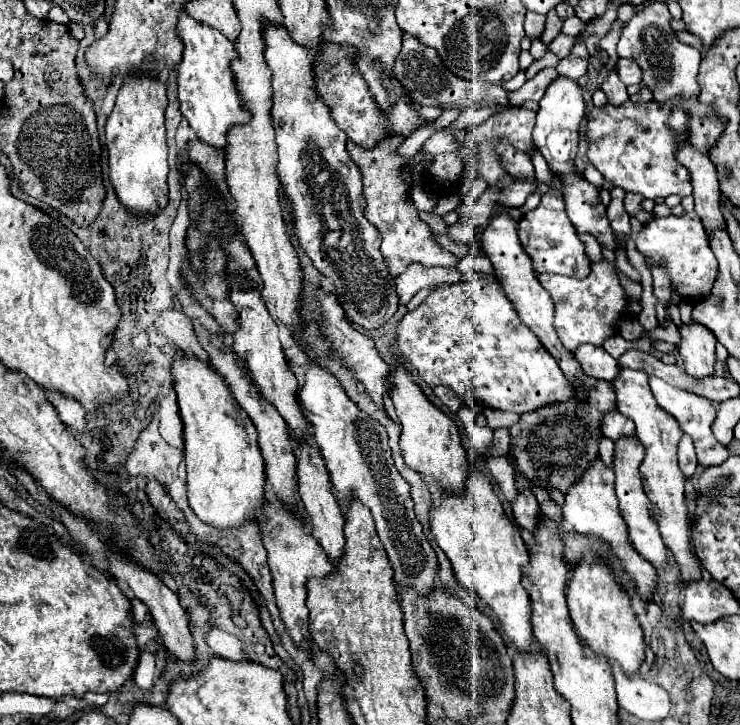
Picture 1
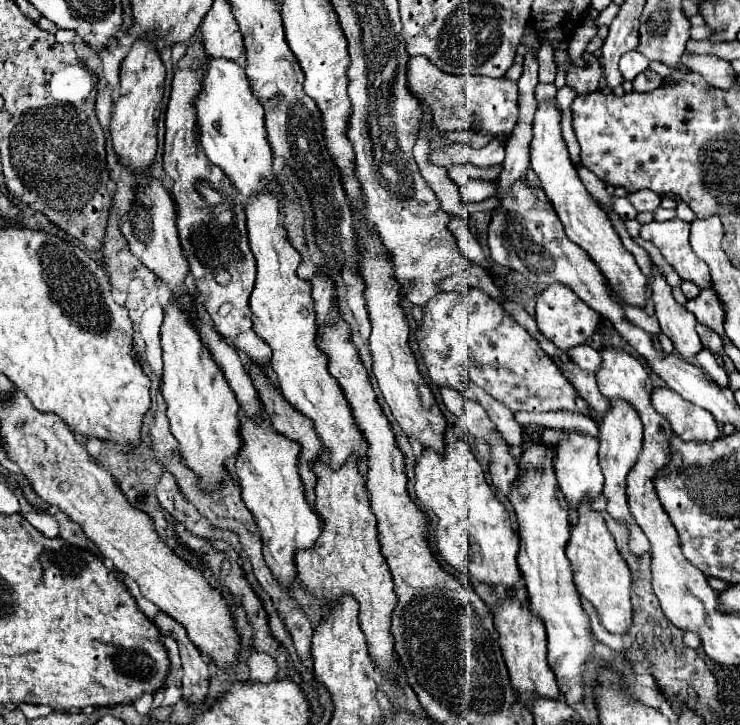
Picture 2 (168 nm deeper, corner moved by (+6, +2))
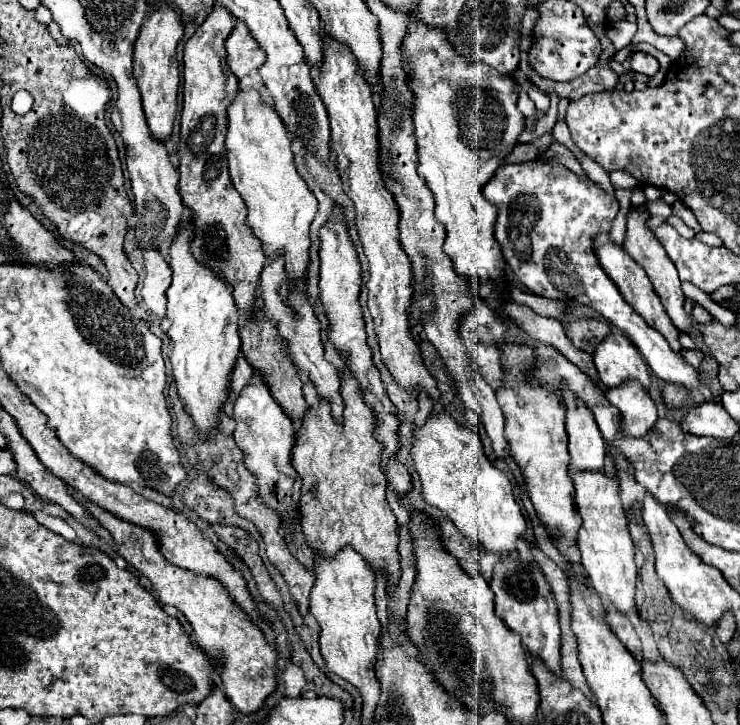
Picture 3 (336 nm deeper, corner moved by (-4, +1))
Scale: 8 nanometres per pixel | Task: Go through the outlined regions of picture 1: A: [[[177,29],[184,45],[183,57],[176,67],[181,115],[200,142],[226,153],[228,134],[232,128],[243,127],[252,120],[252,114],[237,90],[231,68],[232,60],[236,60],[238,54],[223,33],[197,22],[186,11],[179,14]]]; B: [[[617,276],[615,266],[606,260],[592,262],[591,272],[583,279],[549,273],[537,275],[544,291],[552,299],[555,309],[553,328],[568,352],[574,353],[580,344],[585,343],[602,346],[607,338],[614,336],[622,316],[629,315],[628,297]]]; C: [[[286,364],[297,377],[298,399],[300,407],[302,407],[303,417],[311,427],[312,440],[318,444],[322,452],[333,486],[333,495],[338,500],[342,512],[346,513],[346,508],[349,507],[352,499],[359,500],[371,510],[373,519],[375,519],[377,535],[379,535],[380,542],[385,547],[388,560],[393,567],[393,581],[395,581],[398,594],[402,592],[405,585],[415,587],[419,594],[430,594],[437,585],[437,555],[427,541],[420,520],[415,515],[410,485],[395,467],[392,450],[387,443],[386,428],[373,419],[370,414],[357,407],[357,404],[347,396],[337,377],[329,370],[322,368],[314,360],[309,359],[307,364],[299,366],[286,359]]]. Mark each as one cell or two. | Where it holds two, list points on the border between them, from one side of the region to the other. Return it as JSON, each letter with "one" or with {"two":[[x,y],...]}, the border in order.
{"A":"one","B":"one","C":"one"}

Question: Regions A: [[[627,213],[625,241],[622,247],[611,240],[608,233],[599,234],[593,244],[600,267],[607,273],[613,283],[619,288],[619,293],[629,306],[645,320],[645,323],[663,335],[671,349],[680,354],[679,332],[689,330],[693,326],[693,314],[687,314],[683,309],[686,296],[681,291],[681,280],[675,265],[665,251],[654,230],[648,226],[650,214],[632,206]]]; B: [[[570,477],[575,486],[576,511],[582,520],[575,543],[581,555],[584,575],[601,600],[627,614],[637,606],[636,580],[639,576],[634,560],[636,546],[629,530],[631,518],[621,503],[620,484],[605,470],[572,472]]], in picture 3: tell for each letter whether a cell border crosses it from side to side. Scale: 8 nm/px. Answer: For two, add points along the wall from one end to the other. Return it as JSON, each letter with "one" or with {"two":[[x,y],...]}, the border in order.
{"A":{"two":[[622,247],[642,268],[666,315],[680,330]]},"B":"one"}

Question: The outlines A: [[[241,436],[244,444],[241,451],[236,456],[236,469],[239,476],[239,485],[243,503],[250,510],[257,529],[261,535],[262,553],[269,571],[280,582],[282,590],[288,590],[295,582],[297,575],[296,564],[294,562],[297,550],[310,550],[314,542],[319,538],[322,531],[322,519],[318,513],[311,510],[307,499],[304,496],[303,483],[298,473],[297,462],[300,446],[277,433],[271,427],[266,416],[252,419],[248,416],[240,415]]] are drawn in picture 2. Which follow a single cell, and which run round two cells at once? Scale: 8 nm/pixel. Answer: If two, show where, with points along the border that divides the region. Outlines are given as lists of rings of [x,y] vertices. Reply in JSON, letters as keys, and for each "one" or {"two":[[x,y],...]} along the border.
{"A":"one"}

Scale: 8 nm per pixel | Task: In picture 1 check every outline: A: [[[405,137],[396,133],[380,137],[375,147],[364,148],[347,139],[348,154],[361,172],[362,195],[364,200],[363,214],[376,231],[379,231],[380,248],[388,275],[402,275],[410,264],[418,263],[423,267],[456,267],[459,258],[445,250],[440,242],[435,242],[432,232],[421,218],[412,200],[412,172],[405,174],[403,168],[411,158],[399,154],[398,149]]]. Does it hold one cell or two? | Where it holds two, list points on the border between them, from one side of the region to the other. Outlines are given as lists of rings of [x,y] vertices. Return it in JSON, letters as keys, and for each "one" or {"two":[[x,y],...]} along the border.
{"A":"one"}

